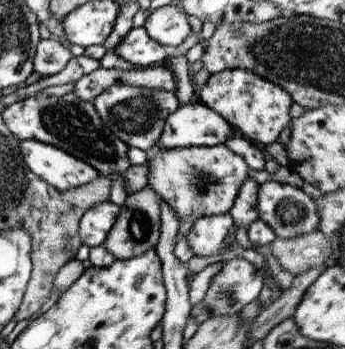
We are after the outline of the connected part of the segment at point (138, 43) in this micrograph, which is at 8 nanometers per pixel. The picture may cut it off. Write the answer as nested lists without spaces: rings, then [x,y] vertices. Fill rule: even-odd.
[[[138,27],[130,28],[113,52],[132,65],[150,67],[156,61],[166,60],[169,49],[156,43],[143,27]]]

